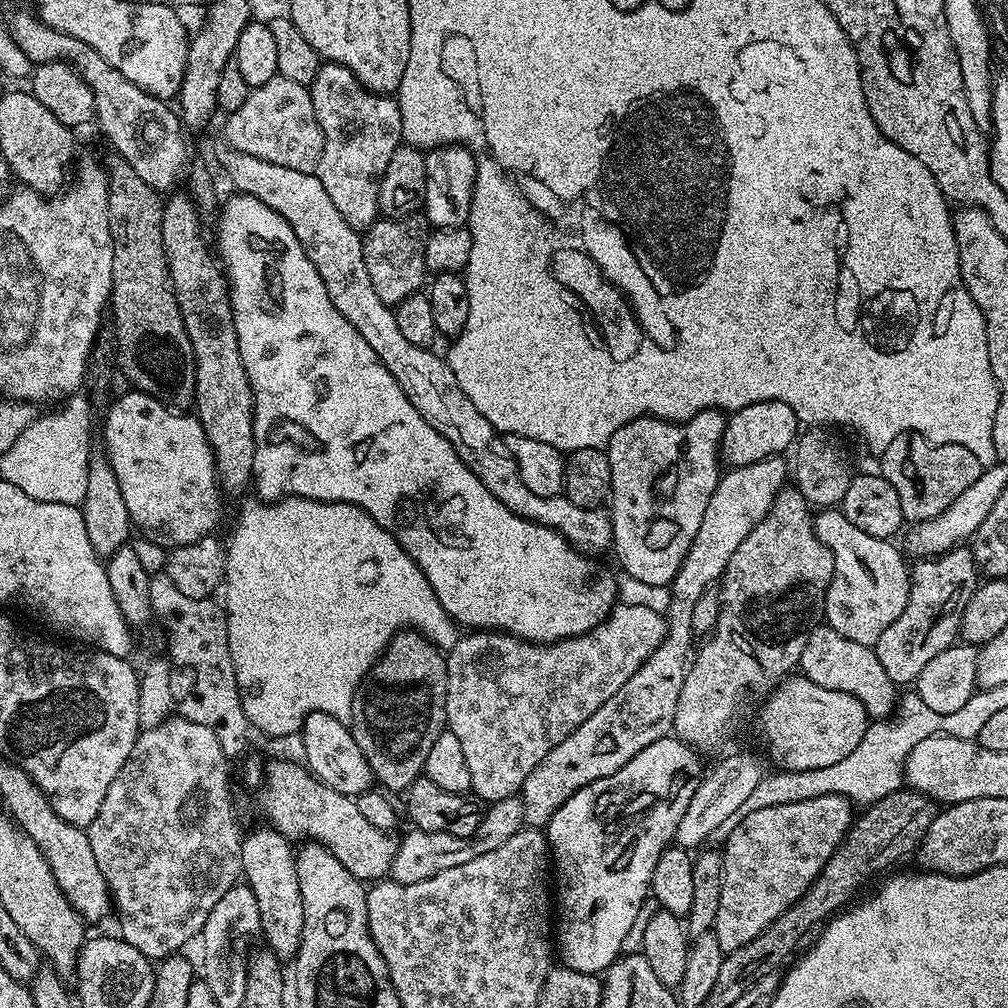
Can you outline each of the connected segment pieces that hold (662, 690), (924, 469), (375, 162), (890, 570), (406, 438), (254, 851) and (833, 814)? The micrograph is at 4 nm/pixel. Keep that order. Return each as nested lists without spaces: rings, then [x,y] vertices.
[[[783,455],[771,456],[750,466],[728,468],[721,475],[714,494],[710,494],[710,502],[706,502],[702,526],[698,526],[698,534],[694,534],[694,542],[671,582],[672,597],[668,600],[666,611],[668,629],[662,642],[633,674],[630,682],[626,682],[626,686],[622,686],[614,698],[606,698],[606,702],[598,706],[598,710],[594,710],[594,714],[590,714],[582,726],[558,742],[558,746],[554,746],[554,750],[542,758],[530,778],[526,778],[524,787],[518,793],[524,804],[525,825],[547,826],[566,798],[590,782],[612,776],[622,766],[626,766],[634,754],[646,750],[646,746],[672,732],[674,710],[678,710],[678,694],[682,694],[684,673],[690,667],[690,653],[693,651],[694,606],[702,594],[723,577],[730,562],[730,554],[738,550],[742,538],[750,534],[753,526],[766,518],[774,498],[785,487],[787,480],[784,479],[789,479],[790,464],[784,459]]]
[[[903,432],[879,457],[879,471],[894,486],[898,502],[902,502],[905,521],[919,522],[946,510],[960,494],[978,482],[982,466],[970,450],[961,444],[933,444],[917,432]]]
[[[321,63],[318,78],[310,86],[314,114],[324,135],[322,154],[315,176],[326,186],[334,206],[357,230],[367,230],[381,215],[378,194],[380,180],[390,157],[402,143],[402,114],[391,95],[372,92],[346,66]]]
[[[820,510],[815,513],[816,537],[832,551],[834,558],[834,574],[824,599],[823,619],[827,627],[838,630],[842,638],[850,638],[850,642],[875,646],[878,638],[891,626],[902,610],[906,610],[908,590],[910,587],[910,568],[903,551],[900,552],[892,545],[891,539],[874,538],[874,534],[866,534],[866,530],[858,530],[850,518],[844,516],[840,510]]]
[[[232,194],[225,202],[224,209],[220,212],[220,221],[216,224],[216,244],[219,259],[222,261],[222,271],[228,283],[228,301],[232,304],[238,354],[242,358],[242,366],[246,370],[246,378],[252,391],[252,421],[256,447],[252,478],[254,492],[256,488],[260,495],[257,497],[261,501],[275,502],[290,496],[301,496],[304,500],[353,504],[362,509],[402,545],[406,554],[410,554],[412,561],[420,567],[422,574],[430,582],[432,593],[449,617],[457,625],[469,624],[467,627],[472,630],[507,630],[513,636],[533,642],[555,642],[569,636],[581,636],[595,628],[611,613],[618,600],[615,578],[604,572],[596,572],[592,565],[595,563],[585,553],[576,551],[554,529],[520,517],[508,509],[487,490],[470,468],[463,464],[462,458],[455,453],[454,446],[418,414],[418,410],[403,393],[393,374],[386,370],[378,354],[374,354],[366,338],[362,338],[362,334],[358,334],[358,330],[354,330],[354,326],[350,326],[350,322],[346,322],[342,314],[338,314],[334,302],[330,302],[330,294],[326,294],[326,282],[322,282],[322,274],[318,274],[314,262],[310,262],[302,242],[294,234],[290,222],[282,218],[282,214],[266,206],[266,202],[256,196]]]
[[[271,826],[256,828],[241,839],[242,866],[240,871],[252,893],[258,898],[260,929],[263,943],[277,960],[291,961],[300,949],[304,911],[302,910],[302,890],[298,886],[296,857],[293,845],[287,836]]]
[[[826,794],[754,810],[754,814],[746,814],[734,826],[722,844],[722,902],[718,902],[714,925],[718,946],[725,954],[758,938],[780,913],[807,894],[819,880],[826,862],[852,831],[852,807],[853,801],[848,797]]]

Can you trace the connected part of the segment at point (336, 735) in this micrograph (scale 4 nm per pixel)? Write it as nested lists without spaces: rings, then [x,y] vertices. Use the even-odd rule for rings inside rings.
[[[315,712],[304,719],[304,726],[298,736],[299,739],[304,739],[303,763],[317,780],[343,796],[353,798],[361,796],[373,787],[372,768],[366,762],[358,742],[354,742],[349,725],[338,722],[338,718],[325,712]]]

